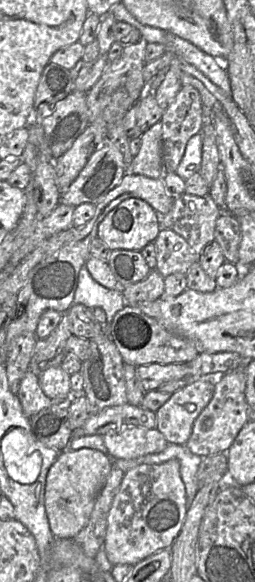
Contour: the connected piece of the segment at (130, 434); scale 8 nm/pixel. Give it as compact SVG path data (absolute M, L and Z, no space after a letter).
M126 426L103 435L108 455L114 459L133 459L151 453L159 453L168 441L157 428Z

